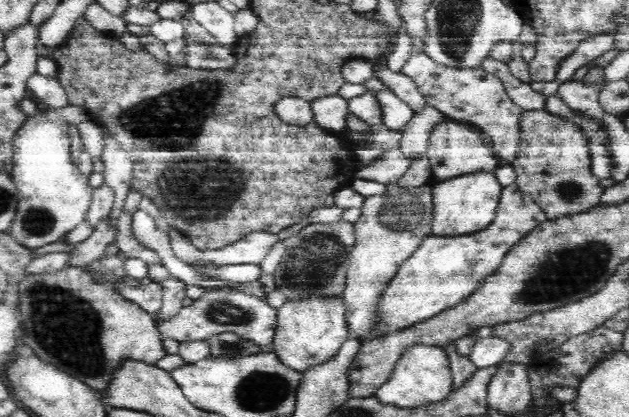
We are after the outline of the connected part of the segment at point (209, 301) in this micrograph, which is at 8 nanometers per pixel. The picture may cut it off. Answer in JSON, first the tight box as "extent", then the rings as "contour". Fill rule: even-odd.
{"extent":[156,289,278,346],"contour":[[[206,289],[190,306],[183,306],[180,312],[168,320],[156,322],[163,338],[171,338],[180,342],[205,340],[224,332],[233,332],[258,346],[272,343],[276,332],[278,309],[268,304],[265,299],[243,292],[227,292],[220,289]]]}

